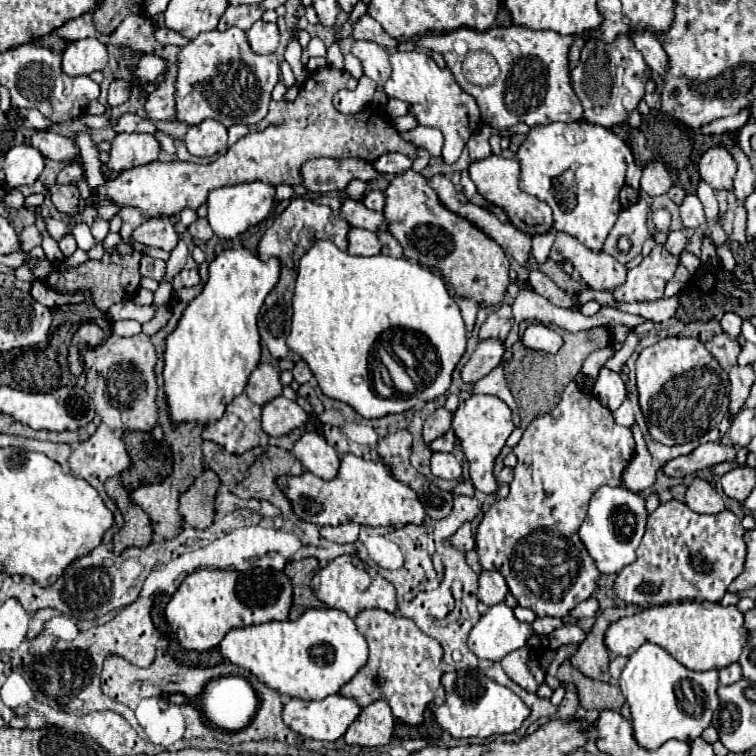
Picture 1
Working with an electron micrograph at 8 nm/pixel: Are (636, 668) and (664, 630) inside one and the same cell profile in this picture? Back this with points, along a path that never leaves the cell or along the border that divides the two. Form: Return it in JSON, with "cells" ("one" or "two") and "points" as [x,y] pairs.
{"cells":"two","points":[[627,657],[631,656],[642,644],[652,642],[652,644],[661,646],[688,670],[703,672],[716,669],[719,671]]}

